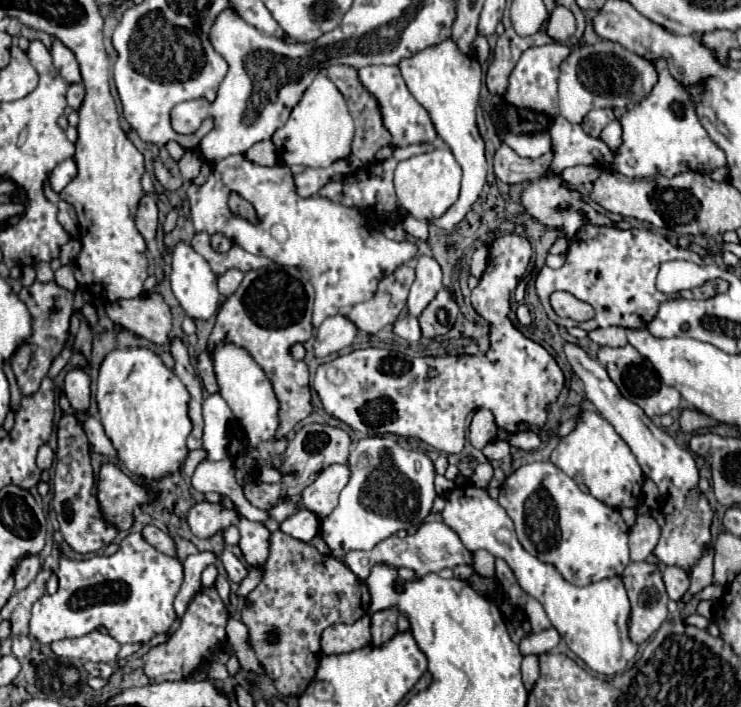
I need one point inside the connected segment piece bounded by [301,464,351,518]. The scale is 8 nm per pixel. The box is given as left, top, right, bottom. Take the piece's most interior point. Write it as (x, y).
(320, 497)

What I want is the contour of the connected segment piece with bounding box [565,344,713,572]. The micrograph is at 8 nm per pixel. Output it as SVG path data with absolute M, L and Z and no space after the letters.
M565 344L565 354L573 366L573 372L581 378L585 386L585 396L595 404L599 414L615 428L615 432L631 448L645 478L653 480L659 488L665 526L661 528L661 538L653 552L655 558L665 566L677 566L683 568L685 572L691 572L693 566L703 556L707 544L711 542L711 522L713 522L713 510L709 506L709 500L697 488L699 470L695 466L693 454L679 448L675 440L665 430L657 428L637 404L623 398L617 386L607 376L605 368L597 360L589 358L583 348L575 344Z

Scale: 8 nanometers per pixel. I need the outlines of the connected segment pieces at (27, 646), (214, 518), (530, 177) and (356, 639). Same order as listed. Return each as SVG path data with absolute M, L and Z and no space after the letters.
M17 636L17 638L13 638L13 656L15 656L17 660L23 660L23 658L29 654L29 650L31 650L31 642L29 642L27 636Z
M197 502L187 514L187 524L191 532L199 538L209 538L219 530L227 528L229 524L237 522L239 522L237 510L227 510L221 504L209 504L209 502Z
M501 144L501 148L495 154L495 176L505 184L533 182L549 172L551 160L553 160L552 151L537 160L529 160L519 158L507 144Z
M363 616L355 624L329 626L321 636L321 652L325 656L333 656L365 648L371 642L369 624L371 624L369 616Z

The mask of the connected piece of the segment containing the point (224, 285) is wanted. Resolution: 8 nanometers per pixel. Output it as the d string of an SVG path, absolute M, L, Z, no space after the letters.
M237 268L227 270L225 274L219 276L219 292L221 292L223 296L231 296L231 294L239 288L241 280L243 280L243 272L239 272Z

